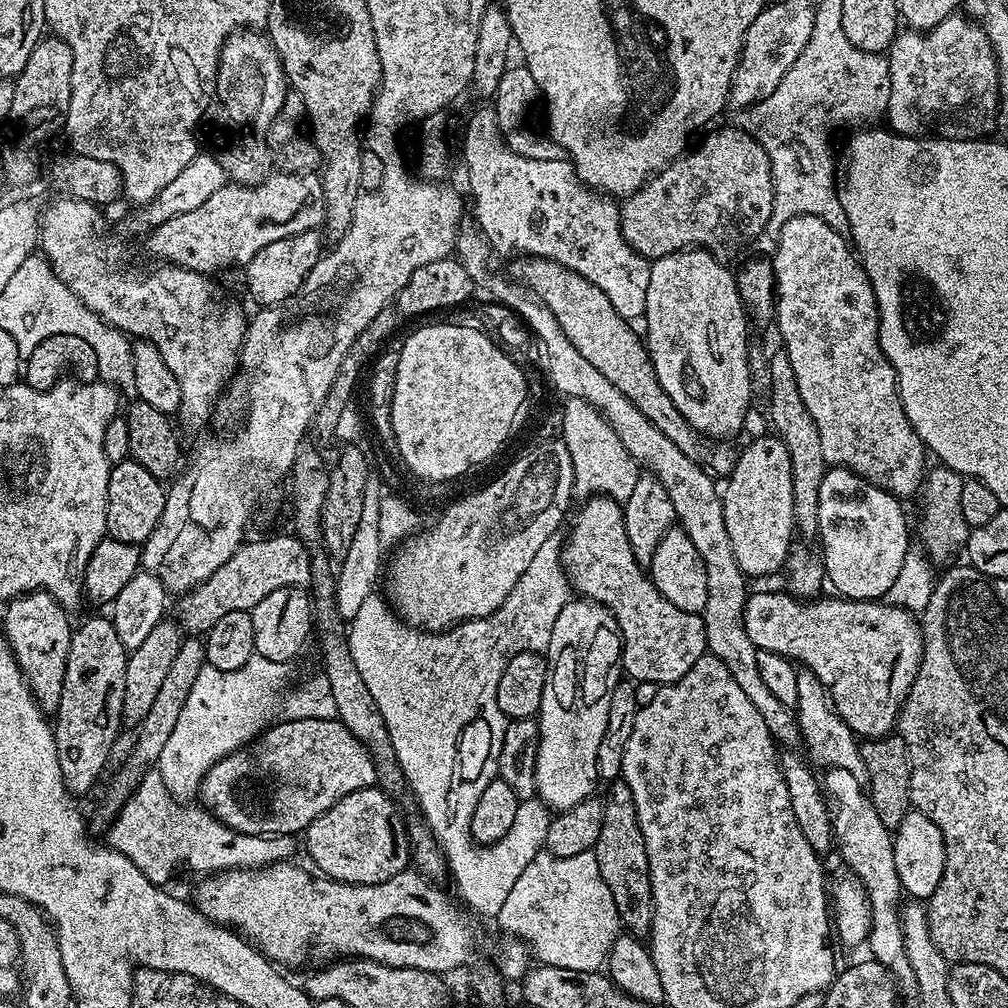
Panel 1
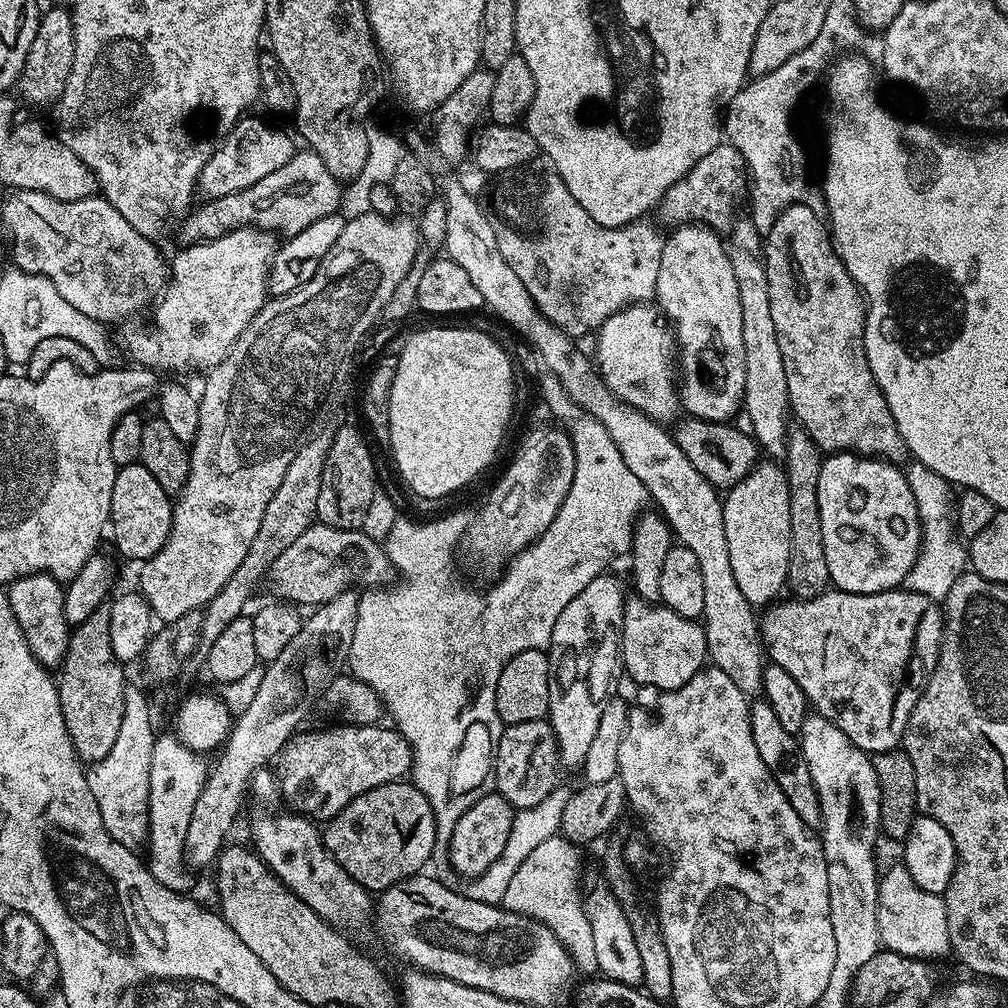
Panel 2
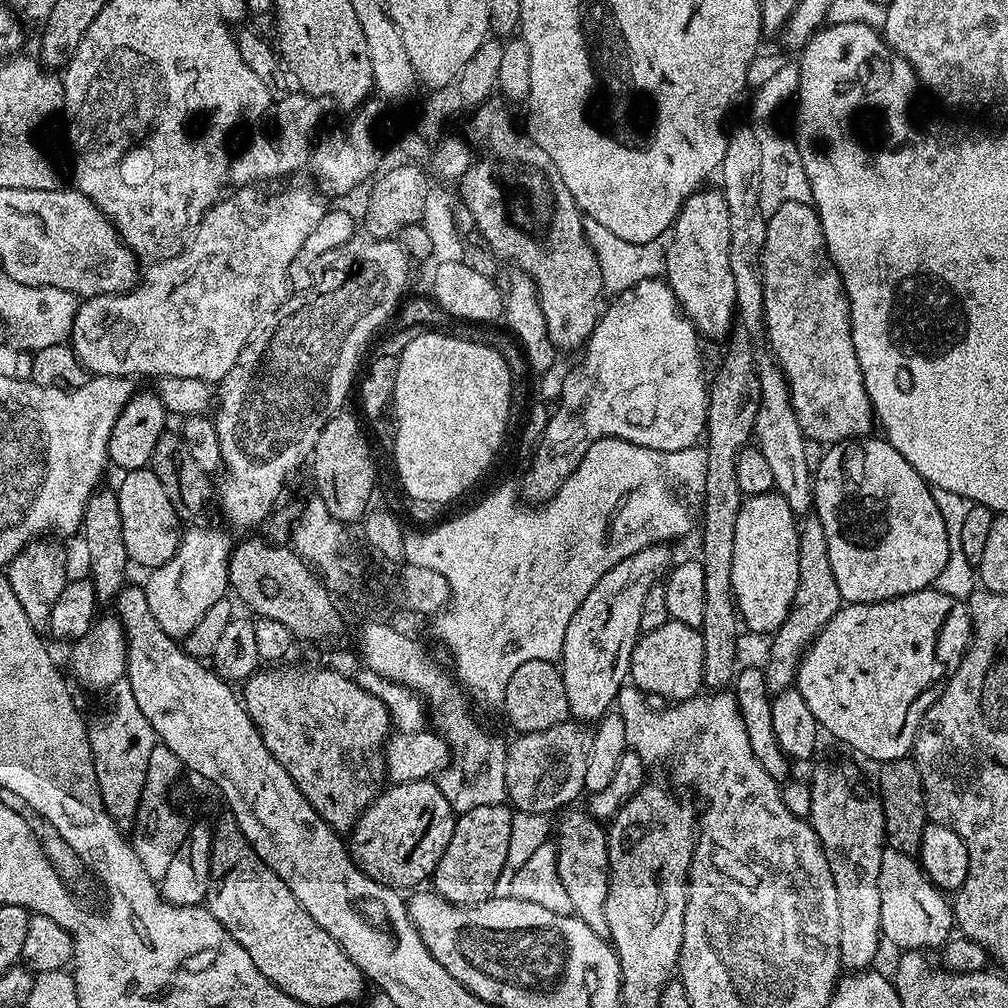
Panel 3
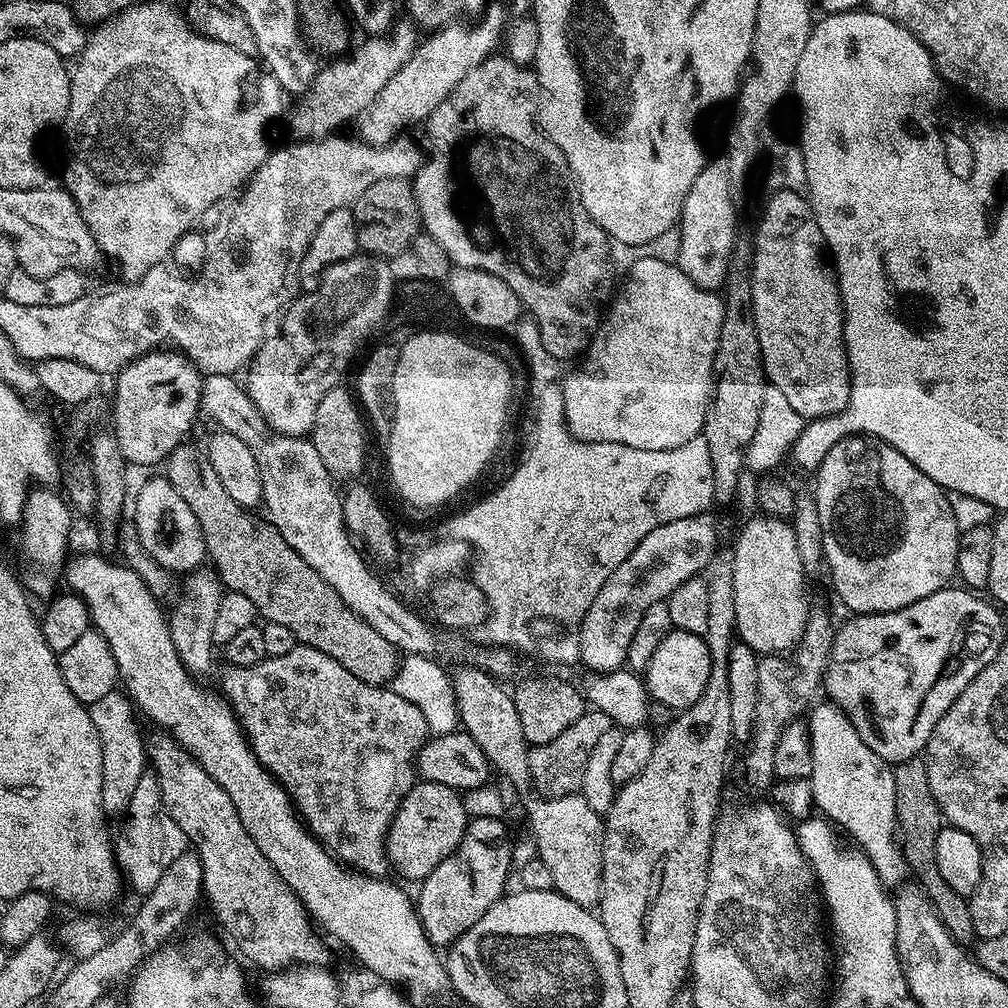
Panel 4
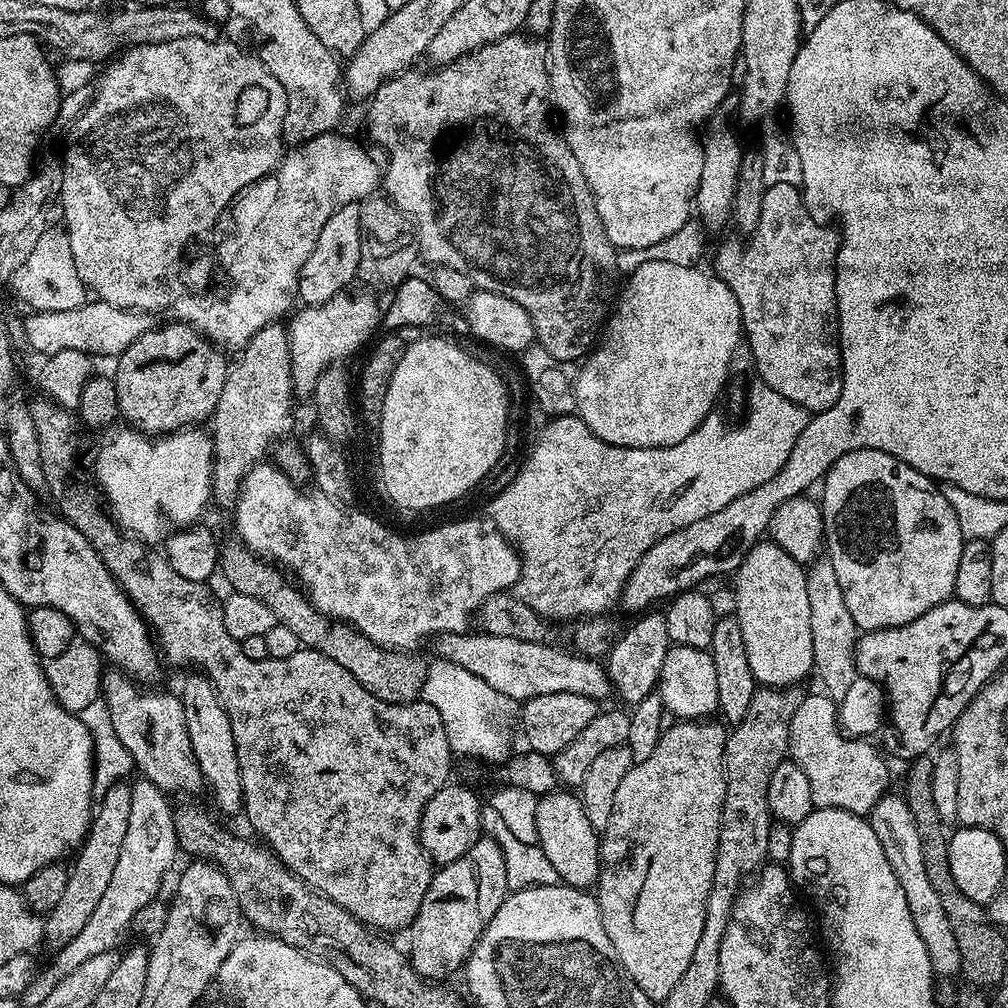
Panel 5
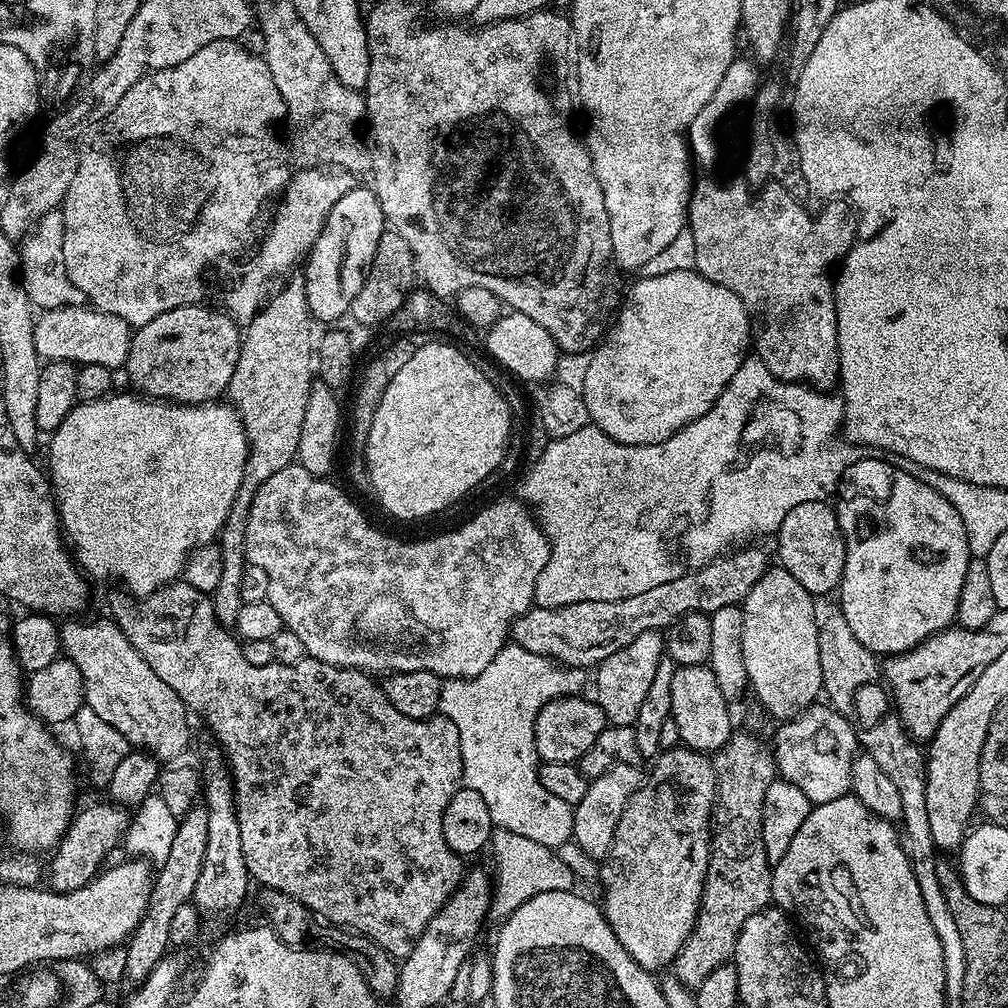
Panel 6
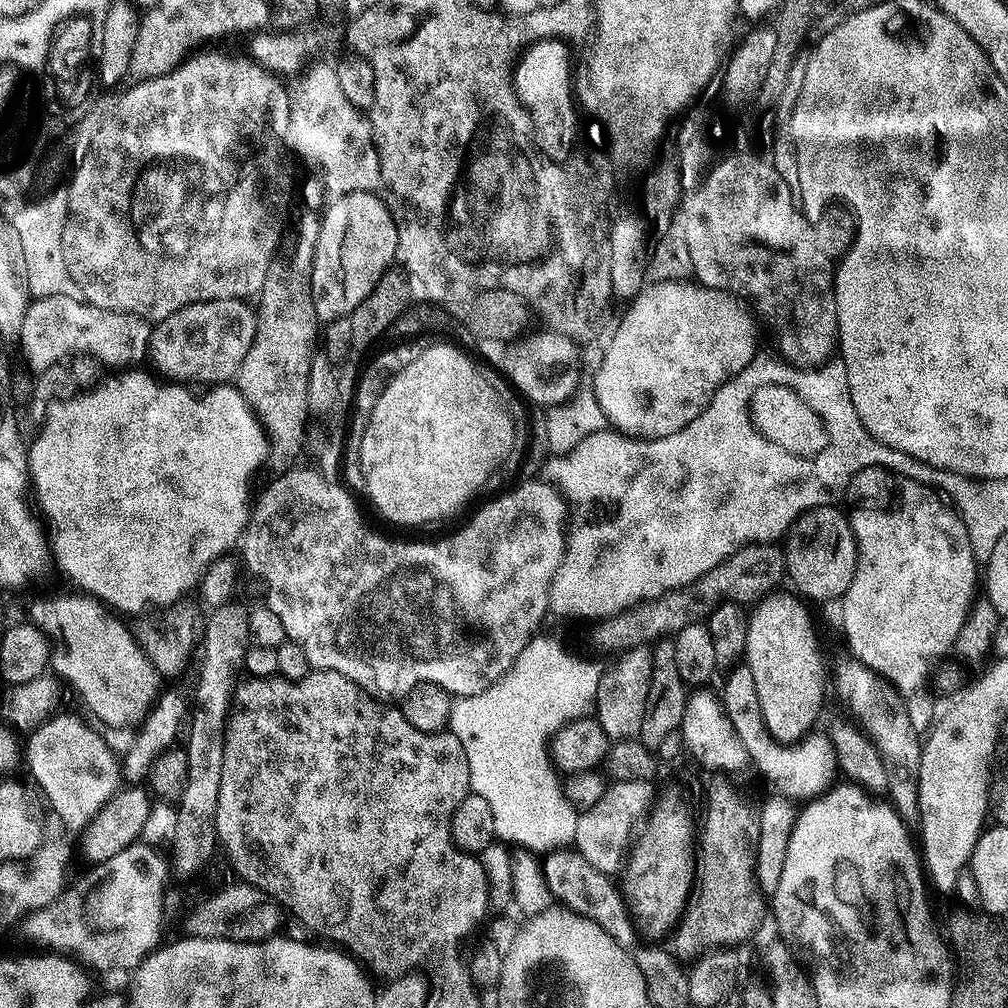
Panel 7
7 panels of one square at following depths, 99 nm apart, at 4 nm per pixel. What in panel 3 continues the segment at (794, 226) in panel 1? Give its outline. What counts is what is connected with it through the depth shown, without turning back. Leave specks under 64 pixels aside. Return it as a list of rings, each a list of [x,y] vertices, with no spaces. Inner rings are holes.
[[[786,202],[782,206],[778,206],[778,210],[774,210],[774,214],[767,217],[767,221],[764,253],[760,259],[760,265],[762,266],[762,286],[764,287],[764,327],[766,329],[766,337],[768,336],[768,344],[772,347],[773,354],[771,353],[771,355],[774,357],[775,363],[779,364],[780,369],[784,371],[784,377],[788,383],[790,398],[794,406],[794,414],[798,414],[798,426],[802,426],[804,435],[809,441],[815,442],[817,440],[818,443],[824,444],[823,446],[831,446],[843,440],[854,440],[862,436],[867,436],[874,428],[872,403],[866,394],[862,366],[858,366],[858,354],[854,350],[854,342],[852,341],[850,302],[848,301],[848,295],[844,289],[842,278],[836,272],[834,262],[828,257],[828,247],[822,234],[819,215],[812,204]]]

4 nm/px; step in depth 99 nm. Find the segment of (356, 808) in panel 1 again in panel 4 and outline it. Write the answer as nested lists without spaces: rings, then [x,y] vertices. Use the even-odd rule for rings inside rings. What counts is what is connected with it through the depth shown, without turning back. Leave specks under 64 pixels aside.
[[[417,782],[406,793],[400,809],[394,814],[388,828],[386,851],[388,863],[408,880],[422,882],[462,842],[470,817],[464,809],[461,793],[441,784]]]

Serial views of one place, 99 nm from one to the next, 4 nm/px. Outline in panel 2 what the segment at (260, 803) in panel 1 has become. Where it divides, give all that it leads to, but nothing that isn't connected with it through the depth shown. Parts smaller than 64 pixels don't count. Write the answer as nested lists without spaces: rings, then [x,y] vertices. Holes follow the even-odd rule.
[[[344,722],[341,728],[324,728],[321,732],[297,731],[286,742],[278,757],[278,779],[287,807],[313,821],[327,822],[337,816],[347,804],[354,802],[358,794],[366,794],[366,790],[374,790],[383,784],[403,781],[412,771],[412,747],[395,727],[384,727],[380,724]]]

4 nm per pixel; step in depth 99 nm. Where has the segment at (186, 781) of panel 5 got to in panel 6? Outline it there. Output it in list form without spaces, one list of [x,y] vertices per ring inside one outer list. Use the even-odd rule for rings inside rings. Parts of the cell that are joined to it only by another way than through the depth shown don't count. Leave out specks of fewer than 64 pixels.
[[[65,619],[60,624],[60,647],[63,655],[82,670],[86,707],[94,710],[98,718],[110,722],[129,746],[136,750],[147,749],[160,762],[176,762],[183,757],[180,755],[188,744],[186,705],[154,670],[150,670],[146,658],[130,646],[115,620]]]

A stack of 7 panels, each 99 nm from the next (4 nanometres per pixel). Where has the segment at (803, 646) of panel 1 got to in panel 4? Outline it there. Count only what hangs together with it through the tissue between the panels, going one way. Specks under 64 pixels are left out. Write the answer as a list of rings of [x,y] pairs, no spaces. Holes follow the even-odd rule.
[[[949,586],[938,590],[934,594],[930,594],[926,598],[918,598],[918,602],[914,602],[902,610],[883,612],[882,614],[853,615],[851,618],[848,618],[852,620],[846,621],[841,628],[839,625],[835,629],[832,638],[832,655],[822,683],[823,691],[825,693],[828,691],[827,699],[831,703],[836,704],[848,716],[848,719],[852,721],[853,727],[856,728],[861,738],[868,743],[870,750],[874,750],[874,753],[880,755],[888,764],[895,766],[907,760],[917,759],[927,749],[930,742],[930,734],[934,732],[934,726],[938,722],[938,718],[942,718],[942,714],[946,714],[946,710],[950,710],[950,706],[954,706],[958,694],[962,694],[962,690],[966,690],[966,686],[970,686],[972,679],[991,660],[996,659],[998,650],[1006,638],[1004,620],[1000,617],[1001,609],[987,599],[984,601],[980,596],[983,595],[977,594],[975,591],[963,586]]]

